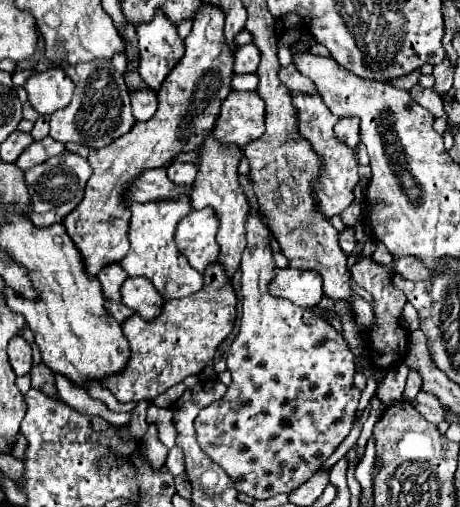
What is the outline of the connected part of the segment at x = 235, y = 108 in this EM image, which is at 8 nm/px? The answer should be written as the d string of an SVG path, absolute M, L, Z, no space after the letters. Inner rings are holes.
M233 90L215 122L213 134L223 144L247 146L265 134L265 102L257 92L237 92Z

